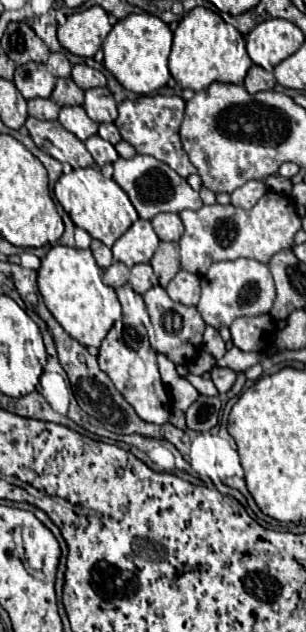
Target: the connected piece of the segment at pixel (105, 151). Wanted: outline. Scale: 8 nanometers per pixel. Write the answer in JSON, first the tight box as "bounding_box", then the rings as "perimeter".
{"bounding_box":[85,135,119,167],"perimeter":[[[99,135],[89,137],[89,139],[85,141],[85,147],[87,147],[87,151],[93,155],[93,159],[95,159],[95,163],[97,163],[99,167],[103,167],[103,165],[107,165],[107,163],[115,163],[115,161],[119,159],[115,147],[113,147],[109,141],[101,139]]]}

